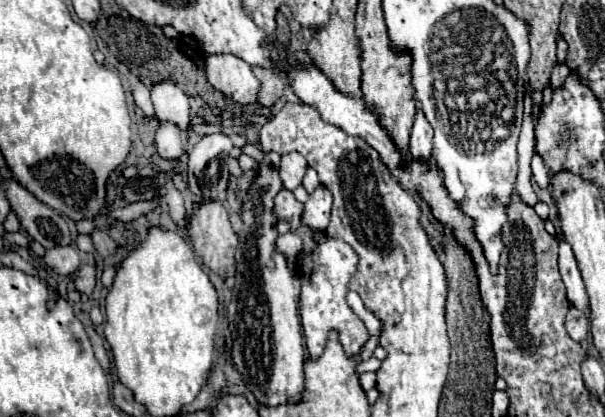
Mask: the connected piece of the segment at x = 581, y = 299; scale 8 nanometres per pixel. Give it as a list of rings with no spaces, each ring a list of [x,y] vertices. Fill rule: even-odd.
[[[567,241],[559,243],[559,273],[563,277],[563,283],[567,287],[567,297],[577,309],[587,309],[587,293],[585,293],[585,283],[581,279],[575,255],[571,251],[571,245]]]

